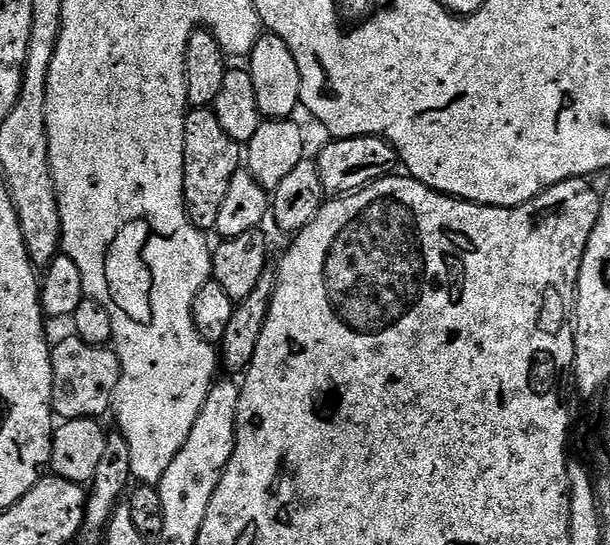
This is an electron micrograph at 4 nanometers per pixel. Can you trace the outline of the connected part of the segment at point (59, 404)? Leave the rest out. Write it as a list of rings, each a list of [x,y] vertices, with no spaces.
[[[69,335],[65,341],[55,342],[54,348],[52,349],[52,412],[55,414],[57,418],[63,419],[64,421],[77,421],[78,419],[82,419],[83,417],[90,417],[93,419],[103,418],[103,413],[106,414],[111,410],[112,400],[114,399],[114,391],[118,387],[118,383],[120,382],[120,360],[118,359],[118,355],[116,354],[115,348],[105,347],[102,345],[92,346],[88,345],[83,341],[82,338],[77,337],[75,335]]]

